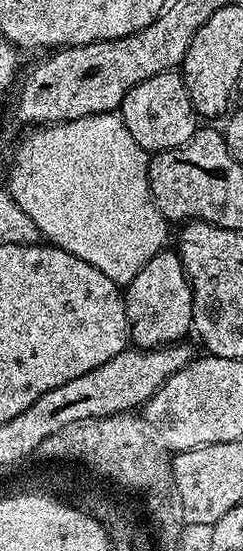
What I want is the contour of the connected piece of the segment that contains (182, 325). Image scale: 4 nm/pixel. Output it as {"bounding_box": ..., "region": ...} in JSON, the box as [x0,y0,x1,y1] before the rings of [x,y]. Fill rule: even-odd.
{"bounding_box":[123,249,192,350],"region":[[[174,249],[158,250],[133,276],[133,280],[125,288],[123,299],[127,309],[127,329],[132,343],[140,350],[157,350],[161,346],[172,346],[174,342],[182,342],[192,333],[191,286],[187,282],[187,274],[178,253]]]}

